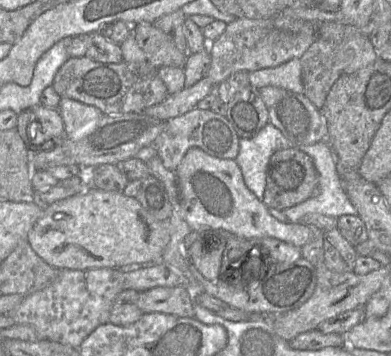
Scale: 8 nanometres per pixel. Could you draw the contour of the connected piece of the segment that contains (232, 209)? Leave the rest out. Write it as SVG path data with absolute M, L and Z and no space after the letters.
M193 147L186 152L175 175L184 217L191 231L223 230L246 239L272 237L300 248L312 239L312 227L301 222L283 223L269 213L268 207L247 188L241 169L233 159L213 157Z

